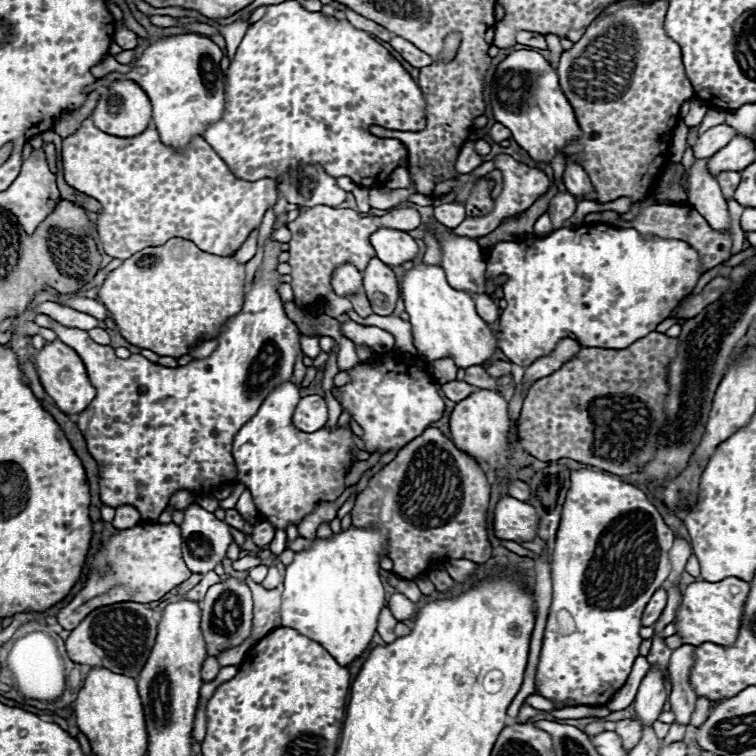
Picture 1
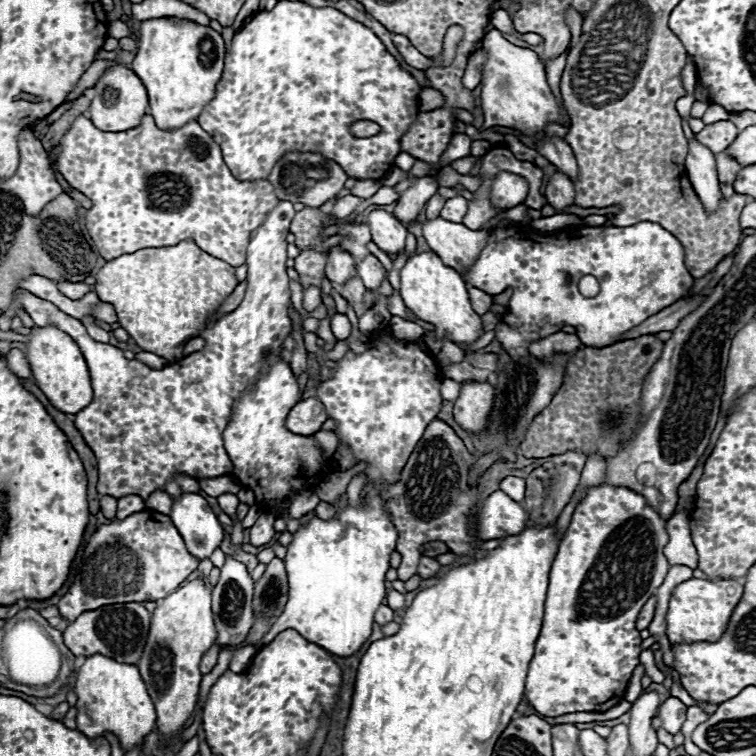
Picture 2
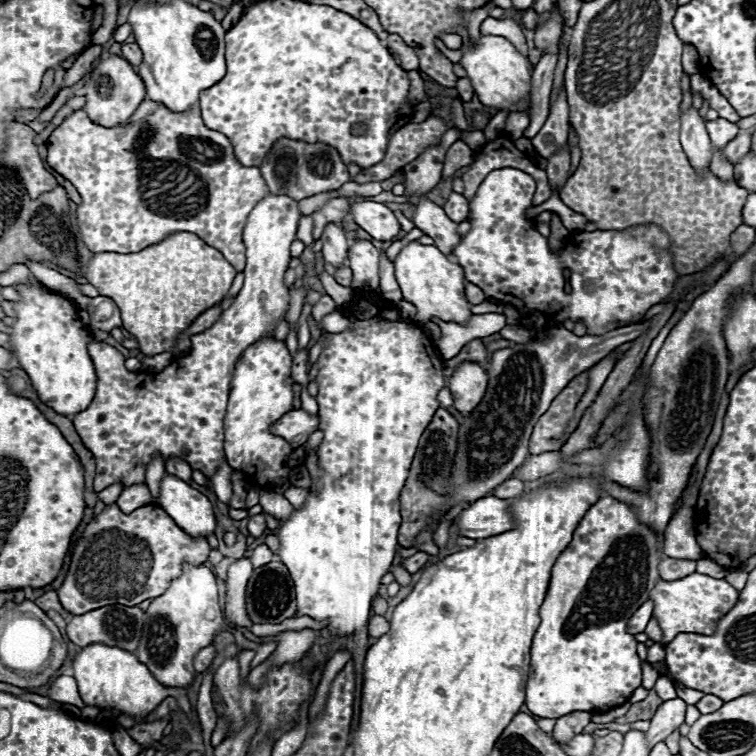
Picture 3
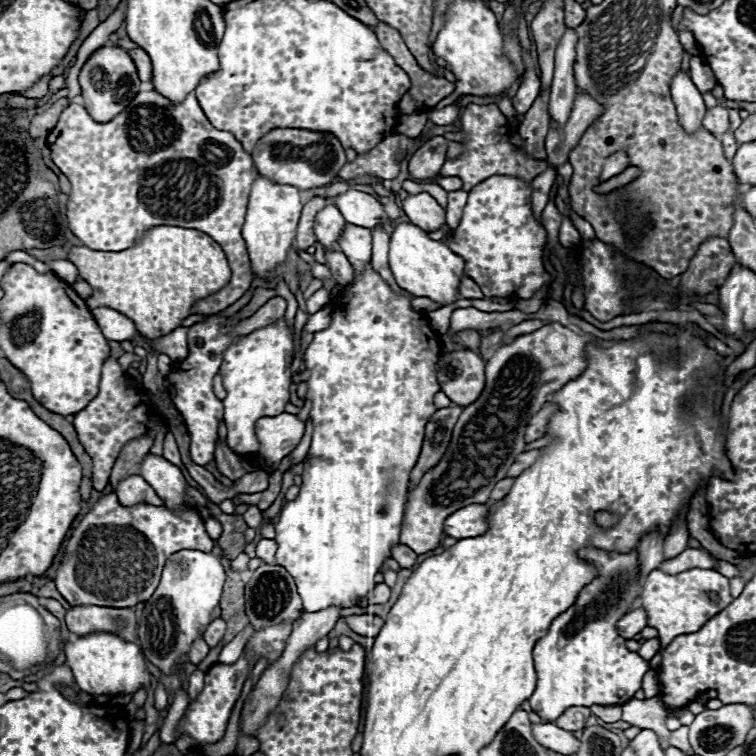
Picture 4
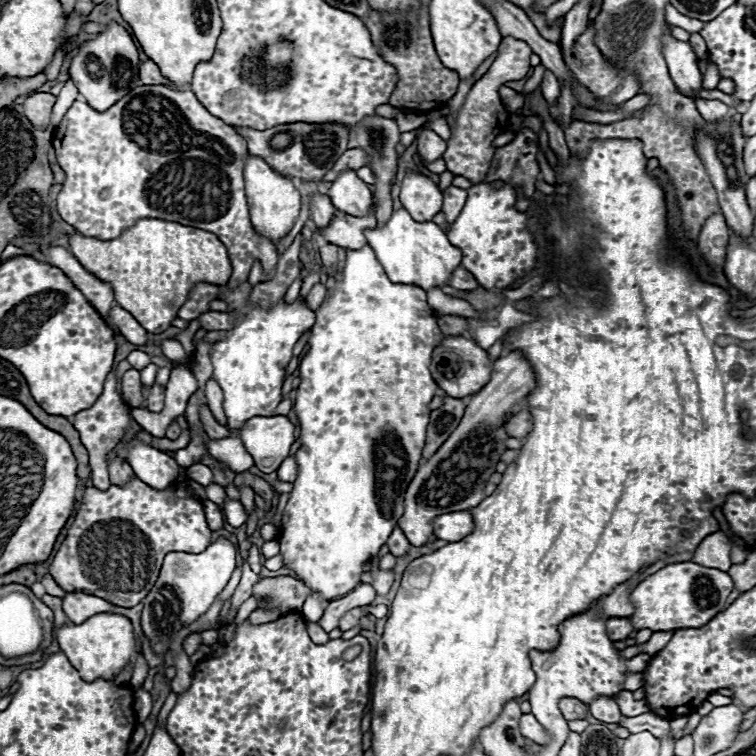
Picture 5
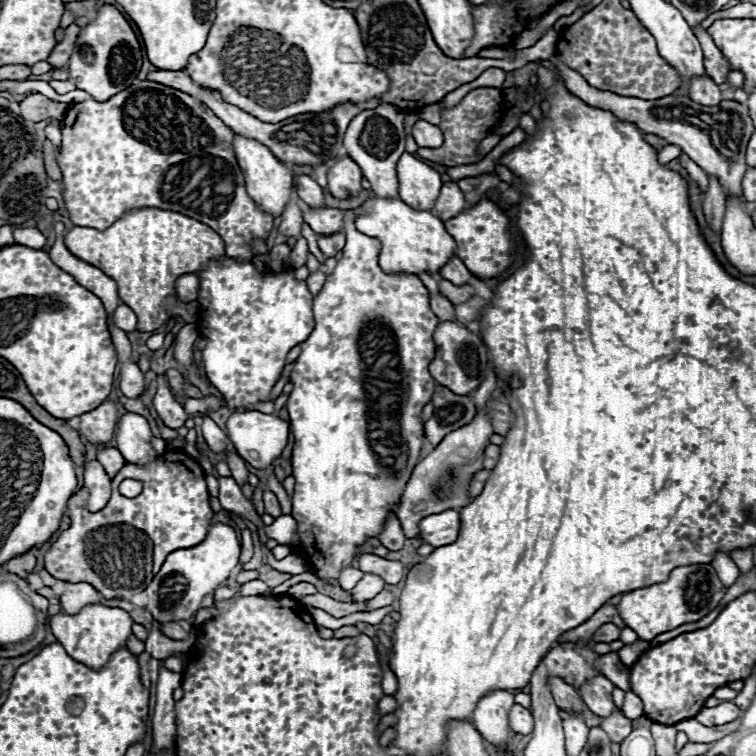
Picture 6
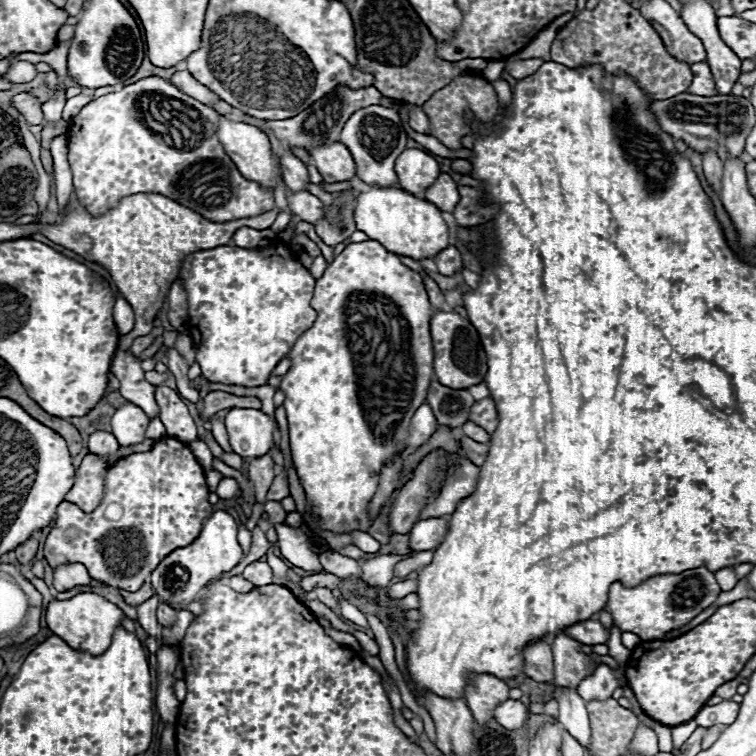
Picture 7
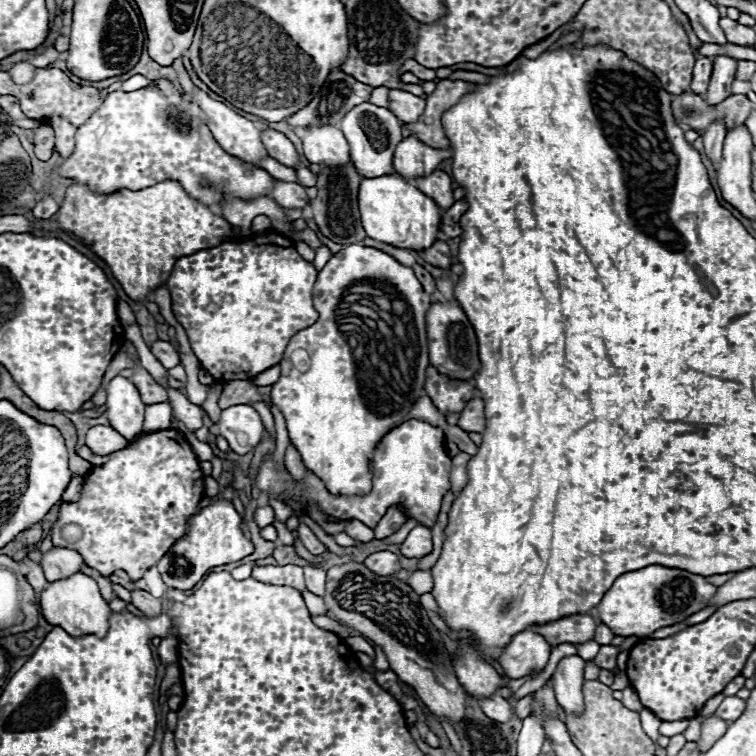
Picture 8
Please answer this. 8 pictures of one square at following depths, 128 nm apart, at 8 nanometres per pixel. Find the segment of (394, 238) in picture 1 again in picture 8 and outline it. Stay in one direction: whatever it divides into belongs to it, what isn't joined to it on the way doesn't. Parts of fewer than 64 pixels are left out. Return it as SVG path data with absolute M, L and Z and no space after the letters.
M336 126L304 128L300 138L304 144L304 156L320 168L346 166L350 162L348 142Z

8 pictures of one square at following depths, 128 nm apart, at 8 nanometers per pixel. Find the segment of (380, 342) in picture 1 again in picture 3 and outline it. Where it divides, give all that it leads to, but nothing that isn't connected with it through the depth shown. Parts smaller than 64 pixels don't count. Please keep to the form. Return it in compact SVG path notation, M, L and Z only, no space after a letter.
M338 310L338 312L332 312L328 314L324 320L322 320L322 326L326 332L330 334L340 334L340 332L346 332L350 328L350 318L346 312Z

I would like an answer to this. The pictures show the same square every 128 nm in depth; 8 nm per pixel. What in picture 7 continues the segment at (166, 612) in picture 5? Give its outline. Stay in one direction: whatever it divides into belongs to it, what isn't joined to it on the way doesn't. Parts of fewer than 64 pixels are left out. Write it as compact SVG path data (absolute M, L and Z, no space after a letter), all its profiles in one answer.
M214 512L202 526L200 536L184 548L170 552L158 568L152 572L152 588L162 604L168 604L176 610L184 610L190 602L196 600L196 594L208 586L210 582L218 580L222 572L232 570L242 558L242 548L236 540L236 522L226 512Z

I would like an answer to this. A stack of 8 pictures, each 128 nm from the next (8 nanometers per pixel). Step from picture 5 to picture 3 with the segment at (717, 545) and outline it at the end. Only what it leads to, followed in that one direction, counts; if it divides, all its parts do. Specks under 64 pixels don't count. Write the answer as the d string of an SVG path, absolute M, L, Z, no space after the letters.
M664 558L660 562L660 576L662 580L678 580L688 574L696 572L696 562L694 560L676 560L676 558Z

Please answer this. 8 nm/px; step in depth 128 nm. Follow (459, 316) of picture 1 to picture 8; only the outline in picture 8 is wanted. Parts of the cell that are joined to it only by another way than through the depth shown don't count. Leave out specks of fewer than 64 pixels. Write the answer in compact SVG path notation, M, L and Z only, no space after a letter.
M398 174L362 178L358 206L360 206L362 226L368 238L392 244L396 248L420 252L430 248L440 236L440 208L436 206L436 202L424 196L416 186L408 184Z

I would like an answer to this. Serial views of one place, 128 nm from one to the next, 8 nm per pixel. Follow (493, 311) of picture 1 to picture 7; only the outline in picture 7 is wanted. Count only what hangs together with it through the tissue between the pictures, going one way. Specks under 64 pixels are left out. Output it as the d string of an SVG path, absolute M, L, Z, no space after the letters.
M448 246L446 250L442 250L436 258L434 258L436 266L438 266L438 272L442 276L452 276L456 274L458 270L462 270L462 258L460 258L460 252L454 248L454 246Z

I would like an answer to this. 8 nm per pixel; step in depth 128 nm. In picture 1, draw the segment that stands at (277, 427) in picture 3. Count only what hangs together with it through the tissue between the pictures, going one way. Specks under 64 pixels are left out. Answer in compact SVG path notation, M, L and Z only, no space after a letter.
M306 396L294 412L294 426L302 432L316 432L326 426L328 406L322 396Z

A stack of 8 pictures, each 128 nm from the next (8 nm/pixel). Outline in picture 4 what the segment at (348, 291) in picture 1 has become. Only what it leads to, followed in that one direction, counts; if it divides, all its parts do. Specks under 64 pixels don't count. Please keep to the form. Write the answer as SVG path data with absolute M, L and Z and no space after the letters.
M334 204L326 206L324 210L320 210L316 214L314 230L316 230L316 238L324 246L324 250L338 250L338 240L344 232L344 226L346 226L346 220L342 218L340 210Z

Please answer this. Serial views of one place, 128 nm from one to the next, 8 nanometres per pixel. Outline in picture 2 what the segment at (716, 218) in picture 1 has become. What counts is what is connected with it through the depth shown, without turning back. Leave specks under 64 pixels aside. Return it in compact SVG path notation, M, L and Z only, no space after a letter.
M696 138L690 142L690 152L686 156L686 174L704 210L708 214L716 212L722 200L716 160L714 160L714 154L702 144L698 144Z

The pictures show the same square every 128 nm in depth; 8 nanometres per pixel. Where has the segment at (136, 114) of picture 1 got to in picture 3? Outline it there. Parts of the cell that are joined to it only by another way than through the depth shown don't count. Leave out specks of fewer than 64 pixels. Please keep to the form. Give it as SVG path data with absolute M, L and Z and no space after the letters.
M108 56L106 60L100 60L98 64L92 66L90 70L90 80L84 84L86 88L86 114L90 116L92 122L106 126L106 128L116 128L128 122L128 118L136 112L140 102L146 98L146 88L140 76L136 76L134 66L120 58L120 56Z

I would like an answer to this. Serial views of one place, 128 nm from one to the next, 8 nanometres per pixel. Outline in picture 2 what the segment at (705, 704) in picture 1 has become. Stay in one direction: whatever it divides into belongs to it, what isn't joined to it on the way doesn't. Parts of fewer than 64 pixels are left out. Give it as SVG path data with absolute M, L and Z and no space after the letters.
M690 706L690 708L688 708L688 718L686 718L684 726L682 726L682 734L686 736L686 744L684 744L684 746L688 746L688 740L690 740L692 730L694 730L698 724L706 722L708 718L710 718L710 714L704 712L700 706Z

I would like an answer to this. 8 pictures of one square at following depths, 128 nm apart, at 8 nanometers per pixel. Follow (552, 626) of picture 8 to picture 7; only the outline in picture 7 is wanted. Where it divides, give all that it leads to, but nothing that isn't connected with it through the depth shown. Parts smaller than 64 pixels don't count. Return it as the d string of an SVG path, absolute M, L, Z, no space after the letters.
M584 620L578 622L574 626L564 628L562 632L566 632L568 636L580 640L582 644L606 644L610 632L598 622L598 620Z

